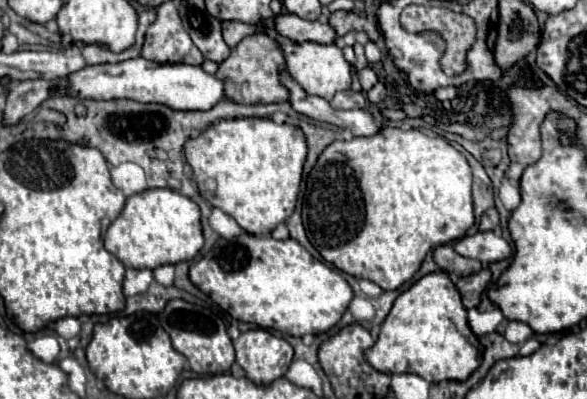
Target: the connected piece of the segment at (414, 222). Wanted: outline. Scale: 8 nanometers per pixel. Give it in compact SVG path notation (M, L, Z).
M383 127L377 135L373 137L353 137L351 141L335 141L331 143L321 155L317 165L307 177L307 191L303 199L303 225L307 231L309 241L315 245L315 249L323 255L325 261L333 263L337 269L357 277L357 279L369 279L383 287L385 291L395 291L413 275L419 271L425 255L429 249L437 245L445 245L449 241L455 241L459 237L465 237L469 227L475 223L473 219L473 197L471 197L471 167L463 153L459 153L455 147L451 147L445 138L440 135L427 135L419 129L397 129L397 127Z

